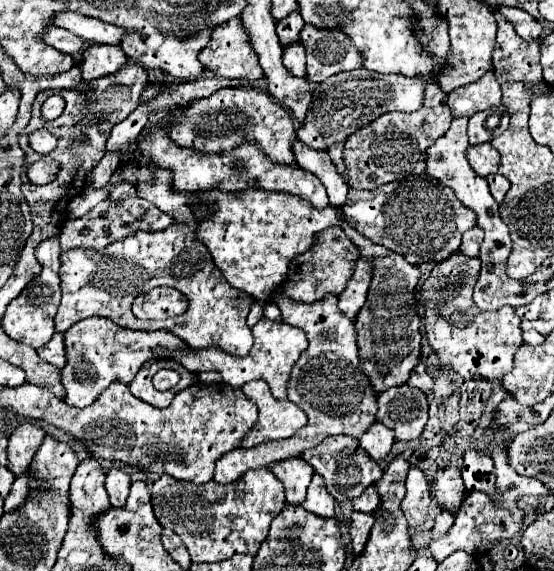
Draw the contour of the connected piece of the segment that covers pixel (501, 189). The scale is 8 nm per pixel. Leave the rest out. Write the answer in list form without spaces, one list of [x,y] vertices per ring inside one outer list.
[[[500,173],[488,175],[486,181],[488,181],[488,185],[490,185],[490,193],[492,193],[492,197],[494,197],[498,203],[502,203],[504,197],[506,197],[506,193],[508,193],[508,189],[510,189],[510,181],[504,179]]]

